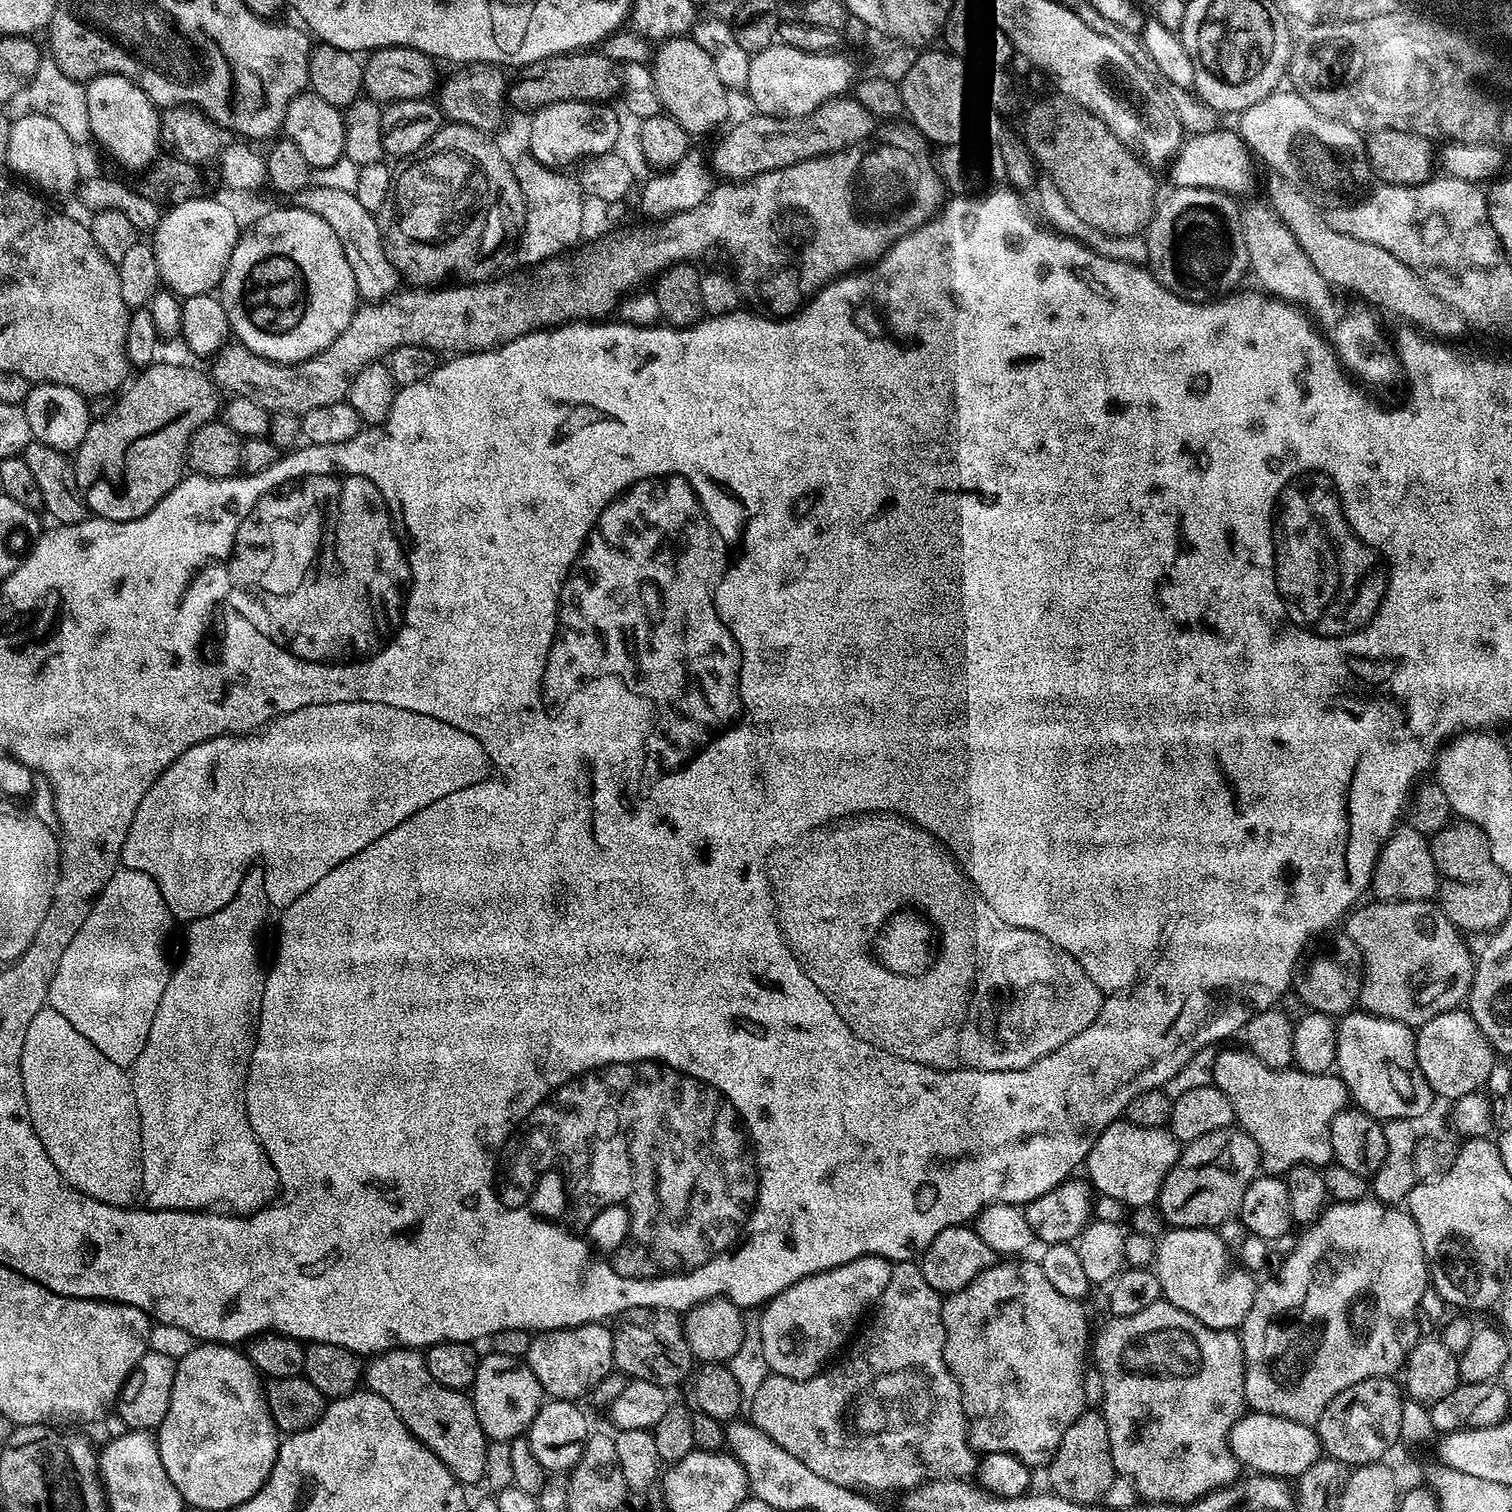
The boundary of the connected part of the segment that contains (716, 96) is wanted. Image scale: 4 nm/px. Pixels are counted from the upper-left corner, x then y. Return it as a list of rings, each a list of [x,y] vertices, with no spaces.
[[[687,35],[675,36],[673,40],[663,41],[655,49],[650,60],[654,90],[660,99],[661,109],[682,126],[689,134],[708,132],[716,128],[728,116],[729,89],[724,87],[714,62],[698,42]]]

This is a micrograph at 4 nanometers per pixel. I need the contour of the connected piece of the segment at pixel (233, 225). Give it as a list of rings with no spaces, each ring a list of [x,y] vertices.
[[[212,199],[171,205],[150,236],[160,283],[181,298],[215,293],[226,274],[226,266],[230,266],[230,254],[234,254],[236,241],[240,239],[242,224],[222,201]]]

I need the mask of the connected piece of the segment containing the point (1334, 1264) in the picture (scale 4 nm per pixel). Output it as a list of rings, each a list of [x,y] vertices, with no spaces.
[[[1365,1198],[1354,1202],[1332,1202],[1313,1224],[1303,1229],[1296,1249],[1284,1260],[1280,1268],[1280,1281],[1277,1284],[1261,1283],[1254,1294],[1254,1306],[1250,1306],[1250,1314],[1240,1324],[1238,1335],[1244,1351],[1244,1403],[1251,1411],[1262,1414],[1274,1414],[1278,1418],[1290,1418],[1290,1422],[1315,1424],[1322,1418],[1322,1410],[1330,1406],[1332,1399],[1342,1390],[1350,1390],[1350,1386],[1358,1386],[1366,1378],[1379,1376],[1395,1377],[1403,1369],[1411,1350],[1421,1339],[1420,1324],[1416,1321],[1416,1311],[1420,1308],[1420,1299],[1424,1291],[1430,1288],[1428,1259],[1422,1250],[1422,1234],[1418,1234],[1418,1226],[1414,1218],[1403,1207],[1383,1204],[1375,1198]]]

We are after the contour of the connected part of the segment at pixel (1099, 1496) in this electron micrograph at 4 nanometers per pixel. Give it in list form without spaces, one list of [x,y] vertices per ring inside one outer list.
[[[1096,1410],[1085,1411],[1062,1434],[1062,1442],[1046,1465],[1048,1484],[1055,1495],[1079,1504],[1094,1504],[1103,1501],[1104,1495],[1113,1491],[1112,1479],[1118,1473],[1110,1458],[1110,1434],[1106,1430],[1103,1415]]]

